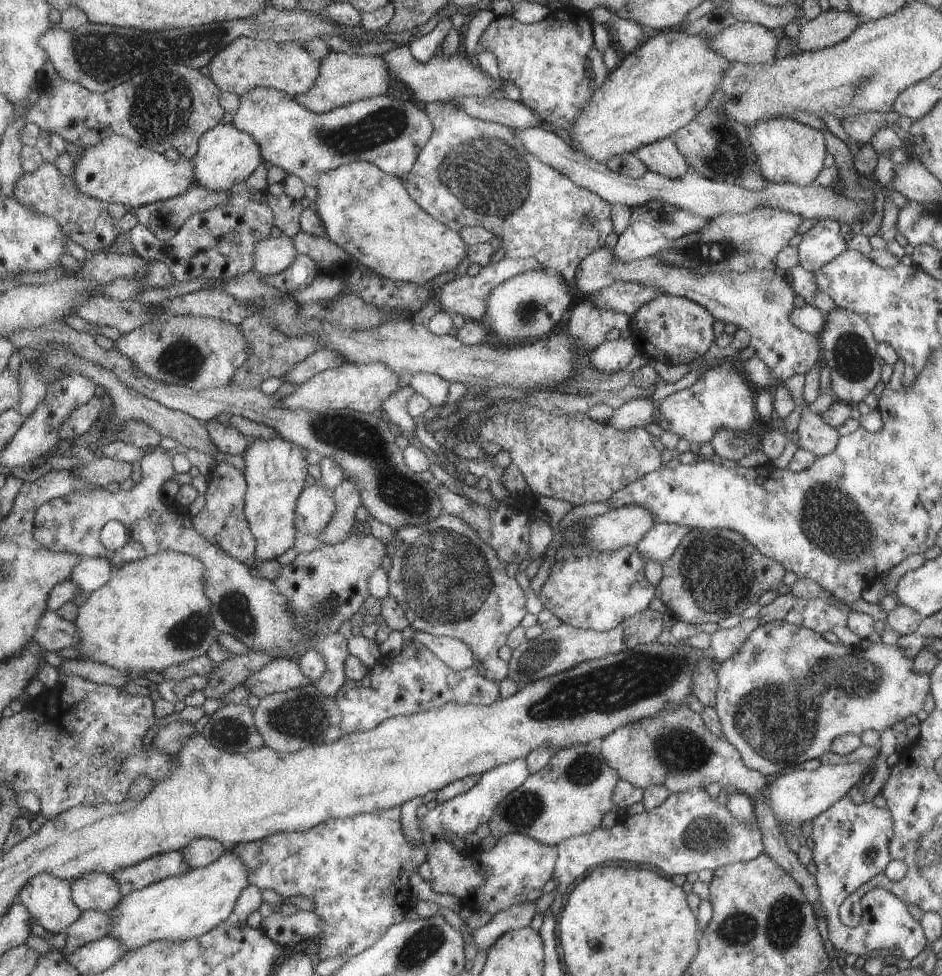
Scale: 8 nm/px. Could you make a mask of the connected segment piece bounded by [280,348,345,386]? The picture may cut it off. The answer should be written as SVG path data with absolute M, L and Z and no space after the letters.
M321 348L303 357L297 364L286 370L280 376L281 382L285 381L298 386L301 383L307 382L312 376L323 372L325 369L335 368L343 362L345 360L341 353Z

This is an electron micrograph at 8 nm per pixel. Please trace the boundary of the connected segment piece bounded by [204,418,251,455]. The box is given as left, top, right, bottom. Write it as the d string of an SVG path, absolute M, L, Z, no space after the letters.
M213 418L206 420L204 426L218 453L241 455L251 442L228 422L220 423Z

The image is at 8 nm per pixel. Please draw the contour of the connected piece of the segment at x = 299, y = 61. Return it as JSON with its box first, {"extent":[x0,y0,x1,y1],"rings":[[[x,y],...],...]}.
{"extent":[207,37,320,97],"rings":[[[239,37],[217,51],[207,66],[213,84],[222,91],[232,92],[236,97],[253,87],[275,89],[292,97],[307,92],[316,82],[320,62],[311,57],[299,42],[276,43],[267,39]]]}

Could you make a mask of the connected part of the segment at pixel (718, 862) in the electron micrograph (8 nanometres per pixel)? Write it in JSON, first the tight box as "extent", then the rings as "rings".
{"extent":[552,787,763,889],"rings":[[[691,787],[684,791],[672,792],[659,806],[645,809],[640,814],[625,816],[623,824],[615,823],[612,828],[595,827],[591,832],[573,835],[556,844],[556,862],[552,878],[557,886],[564,889],[585,874],[589,866],[597,866],[605,862],[633,862],[659,868],[667,876],[675,874],[698,873],[704,869],[715,871],[717,867],[725,867],[738,862],[747,862],[763,852],[763,833],[757,821],[743,824],[736,819],[730,810],[721,805],[715,798],[705,798],[703,787]]]}

